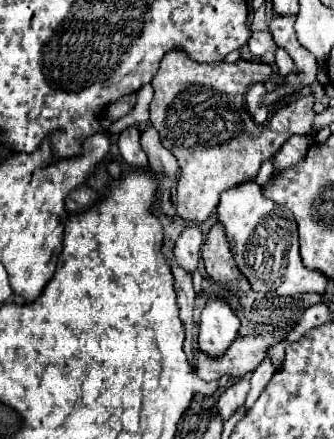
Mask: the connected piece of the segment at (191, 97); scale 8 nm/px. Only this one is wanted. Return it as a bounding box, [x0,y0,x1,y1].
[149,49,315,223]

